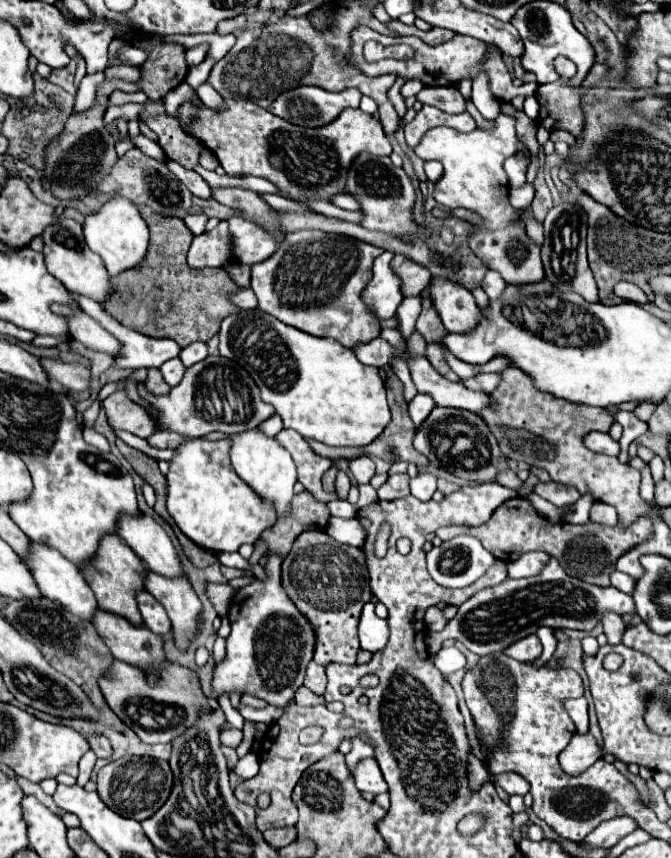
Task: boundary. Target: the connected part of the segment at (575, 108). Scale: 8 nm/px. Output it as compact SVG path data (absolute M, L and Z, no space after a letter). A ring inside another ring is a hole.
M559 56L555 59L555 68L559 74L559 80L557 82L553 82L553 84L541 84L539 88L537 88L537 100L539 100L539 104L541 104L541 112L539 112L539 124L543 126L543 128L547 128L549 132L553 132L553 130L567 130L567 132L571 132L573 136L579 136L581 134L581 130L583 130L583 112L581 112L581 108L579 108L579 100L581 100L581 94L585 92L585 90L589 90L603 74L605 74L605 66L603 64L593 64L591 66L591 74L587 74L585 76L585 80L581 82L581 86L569 86L569 80L575 76L577 73L576 65L571 62L571 60Z

